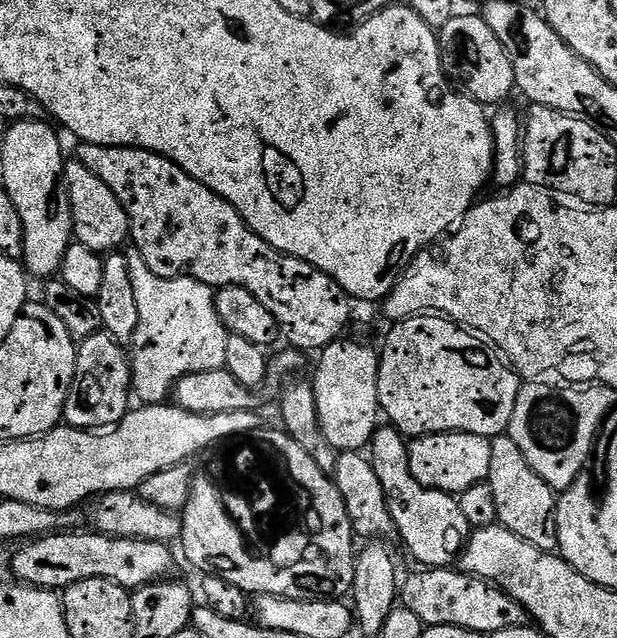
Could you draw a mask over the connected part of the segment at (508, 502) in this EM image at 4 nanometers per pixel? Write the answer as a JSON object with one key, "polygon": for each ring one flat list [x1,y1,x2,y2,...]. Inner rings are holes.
{"polygon":[[510,435,491,437,490,474,487,483,494,490,494,499,498,506,498,521,506,530,518,534,526,542,538,546,544,552,556,552,556,502,557,493,551,486,542,482,538,474,526,462,522,450,518,450,514,438]]}

